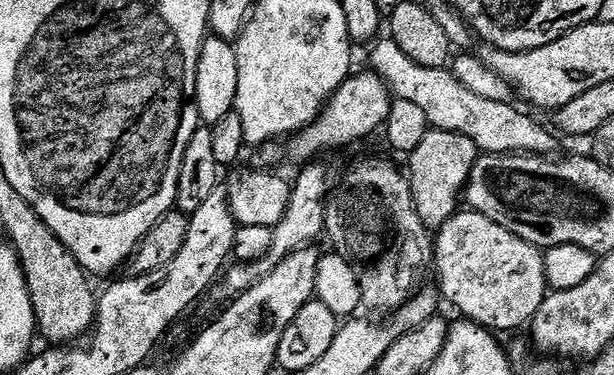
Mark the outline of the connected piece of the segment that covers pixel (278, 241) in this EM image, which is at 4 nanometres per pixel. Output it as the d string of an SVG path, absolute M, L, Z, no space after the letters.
M305 165L300 168L301 176L292 184L292 191L290 193L290 203L287 205L286 215L272 228L273 240L271 241L270 251L266 253L262 259L248 265L233 265L224 272L223 283L225 279L225 287L230 291L230 296L236 297L242 291L251 289L251 285L255 285L267 273L271 273L279 264L284 261L289 255L293 255L296 251L301 251L305 247L312 247L318 241L317 238L322 238L325 235L325 204L331 194L331 187L325 184L325 171L318 165Z

